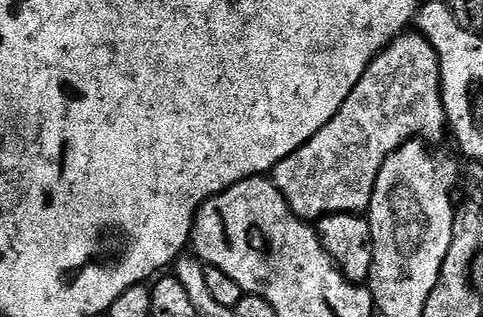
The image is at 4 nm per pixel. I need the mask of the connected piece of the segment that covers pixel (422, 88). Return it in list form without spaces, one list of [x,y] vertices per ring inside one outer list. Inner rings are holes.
[[[405,30],[401,36],[383,48],[370,62],[366,74],[358,78],[358,86],[350,90],[350,98],[342,102],[338,114],[310,138],[294,154],[282,158],[270,173],[270,179],[276,185],[282,198],[302,220],[318,222],[324,216],[339,212],[367,213],[371,206],[372,195],[378,174],[390,158],[408,140],[417,138],[425,142],[440,140],[446,136],[448,123],[446,110],[443,108],[443,96],[440,89],[438,54],[434,46],[424,35],[416,30]]]

